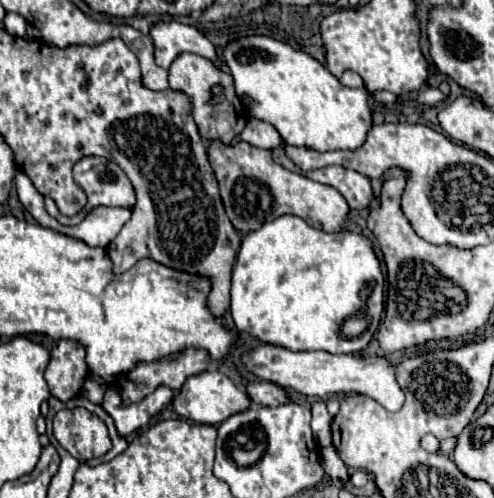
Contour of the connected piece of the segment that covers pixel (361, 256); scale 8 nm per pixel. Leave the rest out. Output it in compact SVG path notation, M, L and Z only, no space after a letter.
M283 215L283 217L277 217L273 219L271 223L265 223L261 229L249 233L243 237L243 243L241 243L241 249L239 249L239 255L235 261L235 267L233 267L233 275L231 275L231 317L233 317L233 323L237 327L237 331L241 333L251 333L255 339L263 341L263 343L271 343L271 345L279 345L279 347L285 347L289 351L327 351L327 353L333 353L333 355L341 355L341 353L359 353L361 349L367 347L367 343L371 341L373 333L361 333L361 337L353 337L353 339L343 339L341 337L341 325L345 321L345 317L361 311L363 307L369 307L371 301L375 301L375 331L379 327L379 317L381 317L381 311L383 311L383 273L381 273L381 267L379 267L379 259L375 257L373 249L371 249L371 243L363 237L363 235L357 235L357 233L351 233L347 229L339 231L339 233L325 233L325 231L319 231L319 229L313 229L309 227L301 217L293 217L293 215Z

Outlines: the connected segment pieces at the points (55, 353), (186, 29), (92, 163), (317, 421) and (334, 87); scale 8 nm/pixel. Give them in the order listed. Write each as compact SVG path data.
M61 339L51 349L51 361L45 369L49 391L59 401L71 401L83 393L83 383L89 379L85 365L85 347L73 339Z
M161 21L151 27L151 39L155 45L155 61L163 69L169 69L169 65L181 53L195 53L213 61L213 65L217 67L223 65L213 43L205 35L201 35L193 25L183 25L179 21Z
M83 157L73 167L73 179L87 193L85 211L95 207L125 207L135 205L135 189L125 171L105 157Z
M313 403L313 421L311 429L315 435L315 441L319 447L329 447L331 445L331 415L325 409L325 403Z
M253 35L253 37L243 37L229 43L225 47L225 63L235 79L237 97L247 107L249 115L271 123L281 133L281 139L287 145L317 149L319 153L325 153L325 149L353 151L353 149L361 149L361 145L365 143L365 137L373 125L371 107L369 107L369 91L365 87L349 89L341 85L341 81L335 75L331 75L311 55L303 51L295 51L289 45L275 41L271 37Z

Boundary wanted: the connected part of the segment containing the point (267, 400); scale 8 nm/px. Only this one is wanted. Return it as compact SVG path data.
M259 381L259 383L247 385L247 395L253 403L265 405L265 407L277 407L277 405L283 405L285 401L291 401L283 387L269 383L269 381Z

